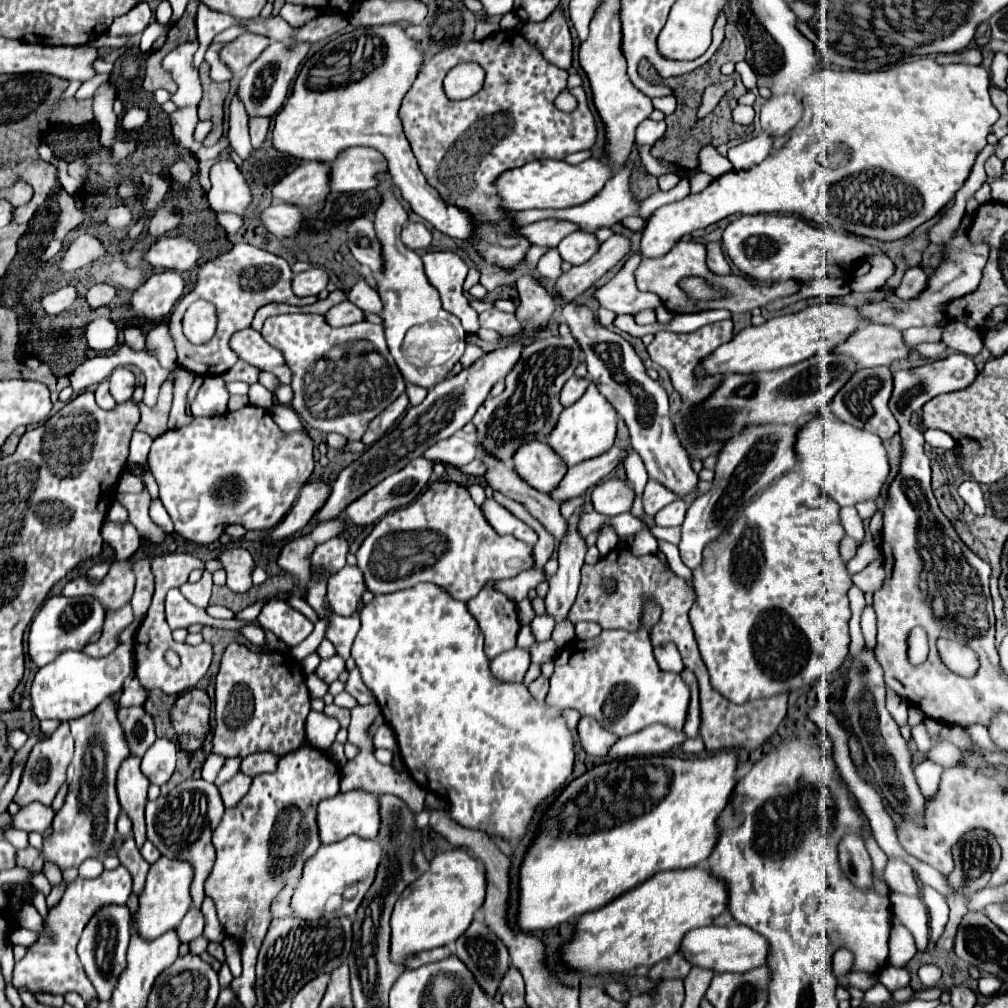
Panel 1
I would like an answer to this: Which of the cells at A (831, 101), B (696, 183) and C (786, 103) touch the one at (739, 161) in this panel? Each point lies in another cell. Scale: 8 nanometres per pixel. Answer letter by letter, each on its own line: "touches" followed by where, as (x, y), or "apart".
A: touches (754, 165)
B: apart
C: touches (768, 133)

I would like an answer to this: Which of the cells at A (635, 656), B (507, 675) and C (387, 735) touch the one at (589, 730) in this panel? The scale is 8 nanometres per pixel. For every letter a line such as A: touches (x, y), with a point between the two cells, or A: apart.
A: touches (601, 725)
B: apart
C: apart

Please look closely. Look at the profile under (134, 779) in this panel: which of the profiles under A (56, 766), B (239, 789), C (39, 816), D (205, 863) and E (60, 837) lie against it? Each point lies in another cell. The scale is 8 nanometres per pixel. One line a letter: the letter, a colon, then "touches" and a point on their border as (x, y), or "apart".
A: apart
B: apart
C: apart
D: touches (145, 820)
E: touches (115, 783)

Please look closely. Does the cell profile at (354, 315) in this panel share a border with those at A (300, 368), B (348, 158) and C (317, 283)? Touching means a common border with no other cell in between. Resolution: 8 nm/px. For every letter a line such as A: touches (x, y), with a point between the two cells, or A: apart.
A: touches (339, 326)
B: apart
C: apart

